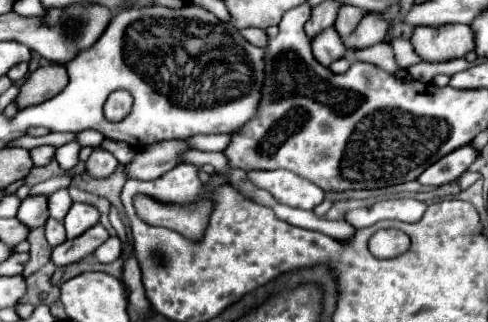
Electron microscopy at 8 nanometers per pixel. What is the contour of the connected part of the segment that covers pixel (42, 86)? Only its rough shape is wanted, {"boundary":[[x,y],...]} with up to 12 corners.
{"boundary":[[44,65],[22,85],[22,109],[58,95],[68,85],[64,65]]}

